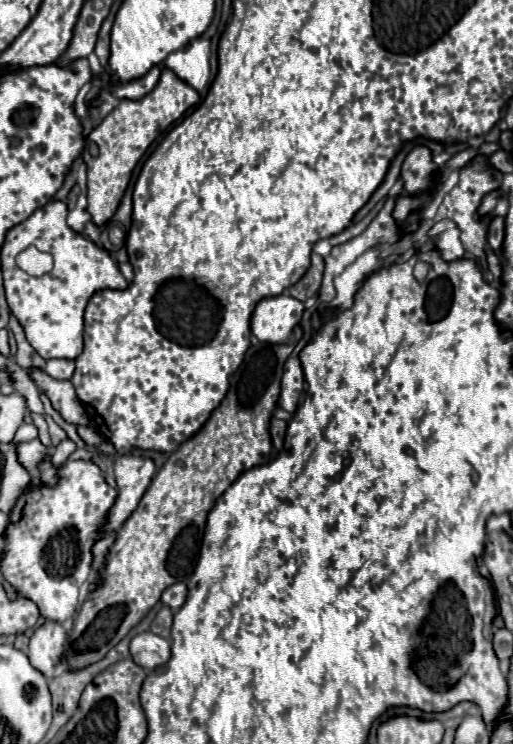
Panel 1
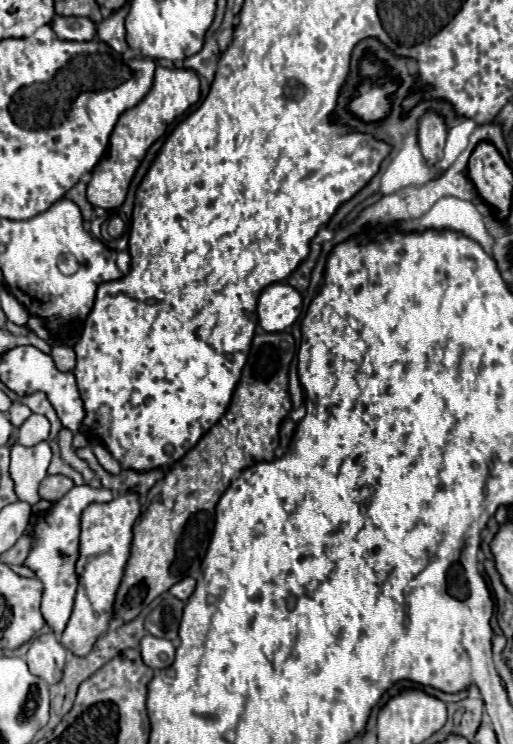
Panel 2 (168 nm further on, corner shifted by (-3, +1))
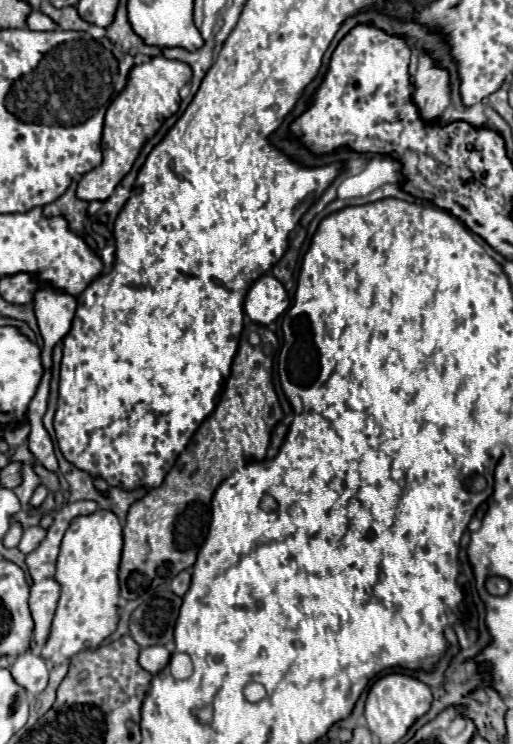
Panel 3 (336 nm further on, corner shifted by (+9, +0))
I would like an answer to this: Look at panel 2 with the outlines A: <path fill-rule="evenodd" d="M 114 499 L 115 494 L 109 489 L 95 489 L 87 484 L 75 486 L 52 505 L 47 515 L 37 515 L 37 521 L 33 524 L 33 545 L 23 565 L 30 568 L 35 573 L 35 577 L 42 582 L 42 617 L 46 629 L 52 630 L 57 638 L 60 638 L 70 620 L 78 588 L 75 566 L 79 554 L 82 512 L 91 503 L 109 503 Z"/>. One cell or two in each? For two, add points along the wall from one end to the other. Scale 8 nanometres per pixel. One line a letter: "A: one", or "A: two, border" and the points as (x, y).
A: one

